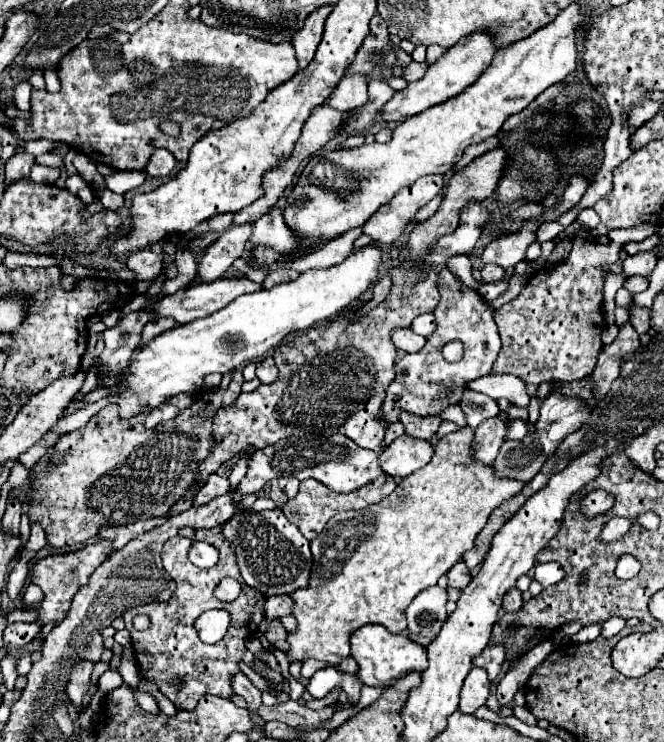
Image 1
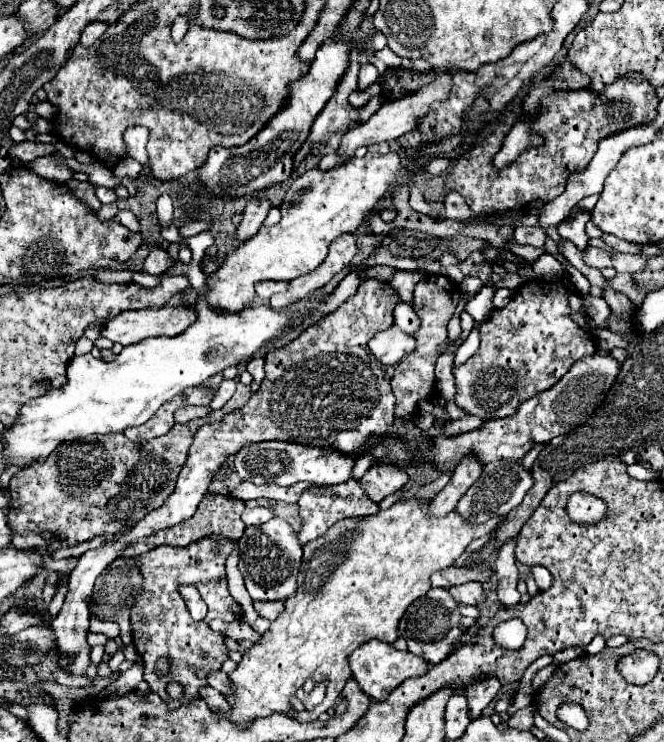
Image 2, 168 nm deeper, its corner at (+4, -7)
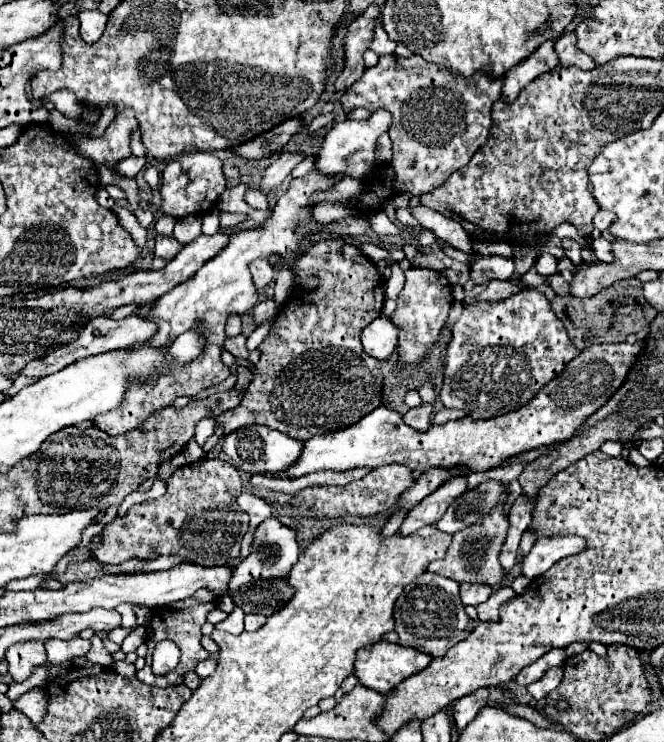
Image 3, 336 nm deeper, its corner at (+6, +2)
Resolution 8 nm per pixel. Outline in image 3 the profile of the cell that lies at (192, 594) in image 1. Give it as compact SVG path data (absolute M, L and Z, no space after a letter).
M200 588L200 590L196 590L194 596L188 598L188 600L182 600L182 602L176 602L176 604L170 604L170 606L164 606L164 608L156 608L156 610L154 610L154 618L152 618L152 622L150 622L152 638L146 642L146 644L148 644L146 666L136 672L136 678L142 680L144 684L150 684L150 686L168 686L168 678L156 676L156 674L152 672L152 666L150 666L152 648L154 648L156 642L162 642L162 640L172 640L172 642L180 648L180 654L182 654L180 666L182 666L182 668L188 666L186 662L190 662L190 668L192 668L192 666L196 666L196 662L208 658L208 652L204 652L204 648L202 648L202 644L200 644L200 638L202 638L200 628L202 628L202 624L206 622L206 614L208 614L212 608L216 608L216 604L218 604L218 598L212 596L210 590Z

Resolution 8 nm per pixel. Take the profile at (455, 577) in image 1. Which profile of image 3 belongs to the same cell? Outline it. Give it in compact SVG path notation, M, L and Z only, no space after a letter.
M460 584L460 596L462 596L462 602L466 606L478 606L480 602L486 602L492 594L492 588L490 586L484 586L484 584Z

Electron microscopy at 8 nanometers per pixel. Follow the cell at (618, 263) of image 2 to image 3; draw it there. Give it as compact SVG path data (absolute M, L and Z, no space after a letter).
M596 238L596 240L592 242L592 246L594 246L594 256L596 256L600 262L608 262L608 260L612 258L612 254L610 254L610 242L608 242L608 240Z

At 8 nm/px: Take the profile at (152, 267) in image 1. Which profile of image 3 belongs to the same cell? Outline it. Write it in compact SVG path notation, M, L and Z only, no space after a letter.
M156 236L156 256L172 260L180 252L182 244L174 236Z

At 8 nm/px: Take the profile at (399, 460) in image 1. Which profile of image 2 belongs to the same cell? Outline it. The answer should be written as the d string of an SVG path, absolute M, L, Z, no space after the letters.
M376 463L372 465L366 475L360 479L360 485L368 493L372 501L382 501L386 495L396 493L408 483L408 473L404 467L396 463Z

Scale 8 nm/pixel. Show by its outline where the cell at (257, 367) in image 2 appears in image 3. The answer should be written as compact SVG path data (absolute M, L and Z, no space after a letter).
M238 334L238 336L234 336L234 338L226 338L226 340L224 340L224 348L226 348L232 356L236 356L238 360L246 360L246 358L248 358L246 336L242 336L242 334Z

